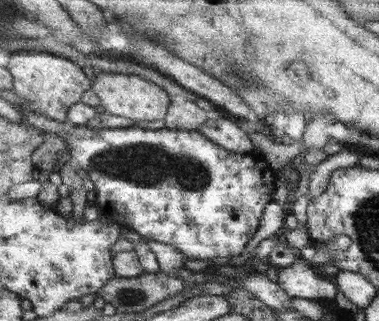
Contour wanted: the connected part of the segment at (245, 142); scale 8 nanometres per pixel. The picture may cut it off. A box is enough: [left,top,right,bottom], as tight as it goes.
[200,117,254,154]

